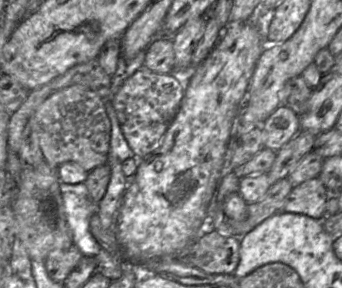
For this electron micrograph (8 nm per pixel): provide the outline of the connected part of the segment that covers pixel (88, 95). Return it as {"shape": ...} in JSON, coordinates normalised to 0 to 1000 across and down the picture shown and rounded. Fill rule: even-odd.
{"shape":[[[205,299],[140,337],[91,410],[91,462],[108,465],[129,559],[155,583],[170,583],[190,563],[219,563],[249,594],[263,597],[313,563],[322,517],[325,427],[307,382],[304,344],[251,299]]]}

